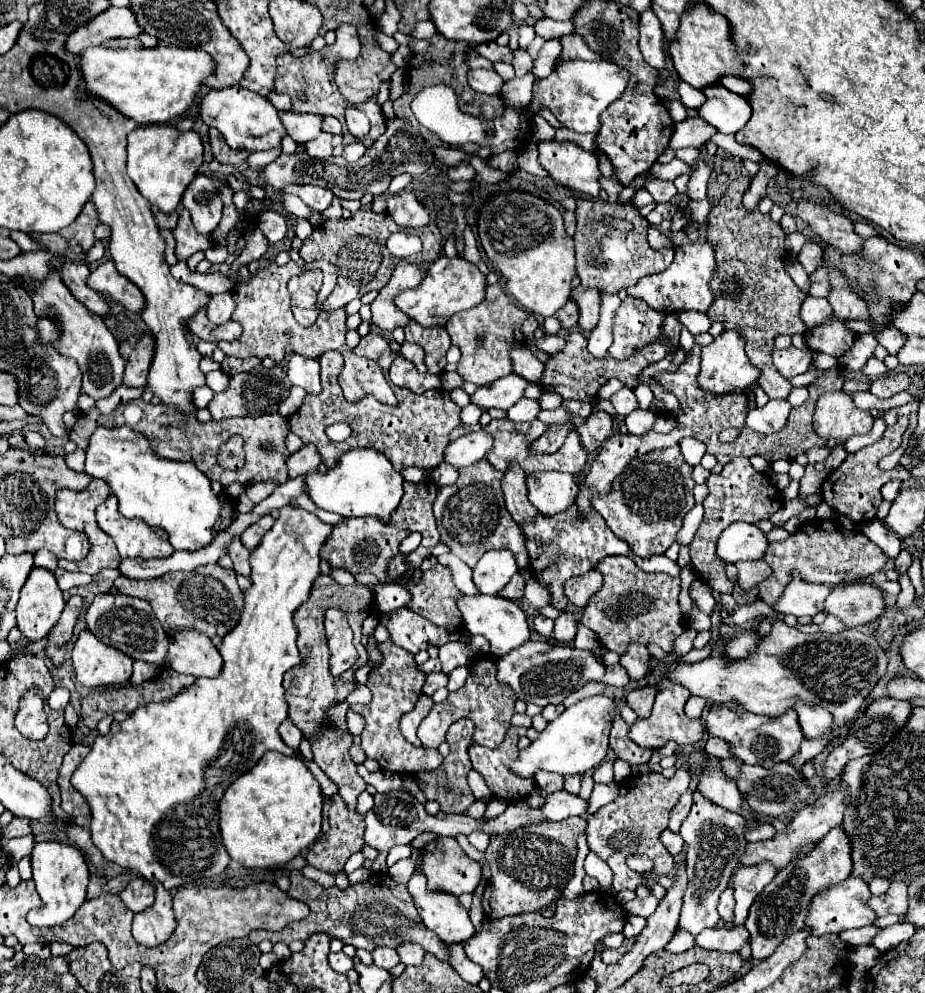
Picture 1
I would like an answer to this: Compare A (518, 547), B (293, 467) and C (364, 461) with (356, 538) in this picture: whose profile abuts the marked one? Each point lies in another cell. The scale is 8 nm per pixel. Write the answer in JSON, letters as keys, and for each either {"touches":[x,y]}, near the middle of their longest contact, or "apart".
{"A":{"touches":[434,514]},"B":"apart","C":{"touches":[380,518]}}

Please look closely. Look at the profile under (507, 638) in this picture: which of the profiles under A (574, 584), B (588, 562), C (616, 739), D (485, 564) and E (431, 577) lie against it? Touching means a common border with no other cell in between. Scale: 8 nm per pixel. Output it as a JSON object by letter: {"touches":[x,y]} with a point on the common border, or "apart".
{"A":"apart","B":"apart","C":"apart","D":{"touches":[488,594]},"E":{"touches":[460,611]}}

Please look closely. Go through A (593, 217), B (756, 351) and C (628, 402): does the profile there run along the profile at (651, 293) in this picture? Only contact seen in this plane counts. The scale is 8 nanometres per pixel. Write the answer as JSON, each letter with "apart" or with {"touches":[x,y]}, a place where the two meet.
{"A":{"touches":[654,273]},"B":{"touches":[715,275]},"C":"apart"}

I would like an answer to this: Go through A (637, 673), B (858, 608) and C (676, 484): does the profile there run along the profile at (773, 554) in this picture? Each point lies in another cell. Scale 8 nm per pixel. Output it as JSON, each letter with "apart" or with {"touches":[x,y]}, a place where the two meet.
{"A":"apart","B":{"touches":[850,581]},"C":"apart"}

